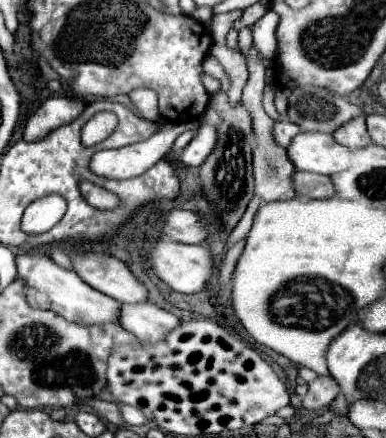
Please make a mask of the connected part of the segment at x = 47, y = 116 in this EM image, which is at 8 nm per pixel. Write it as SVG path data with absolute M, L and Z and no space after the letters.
M51 97L51 99L47 99L27 119L23 139L33 141L33 143L45 139L45 135L55 131L57 127L63 127L65 123L71 123L73 119L77 119L85 111L85 107L87 107L87 101L77 103L77 99L73 101L69 97Z

